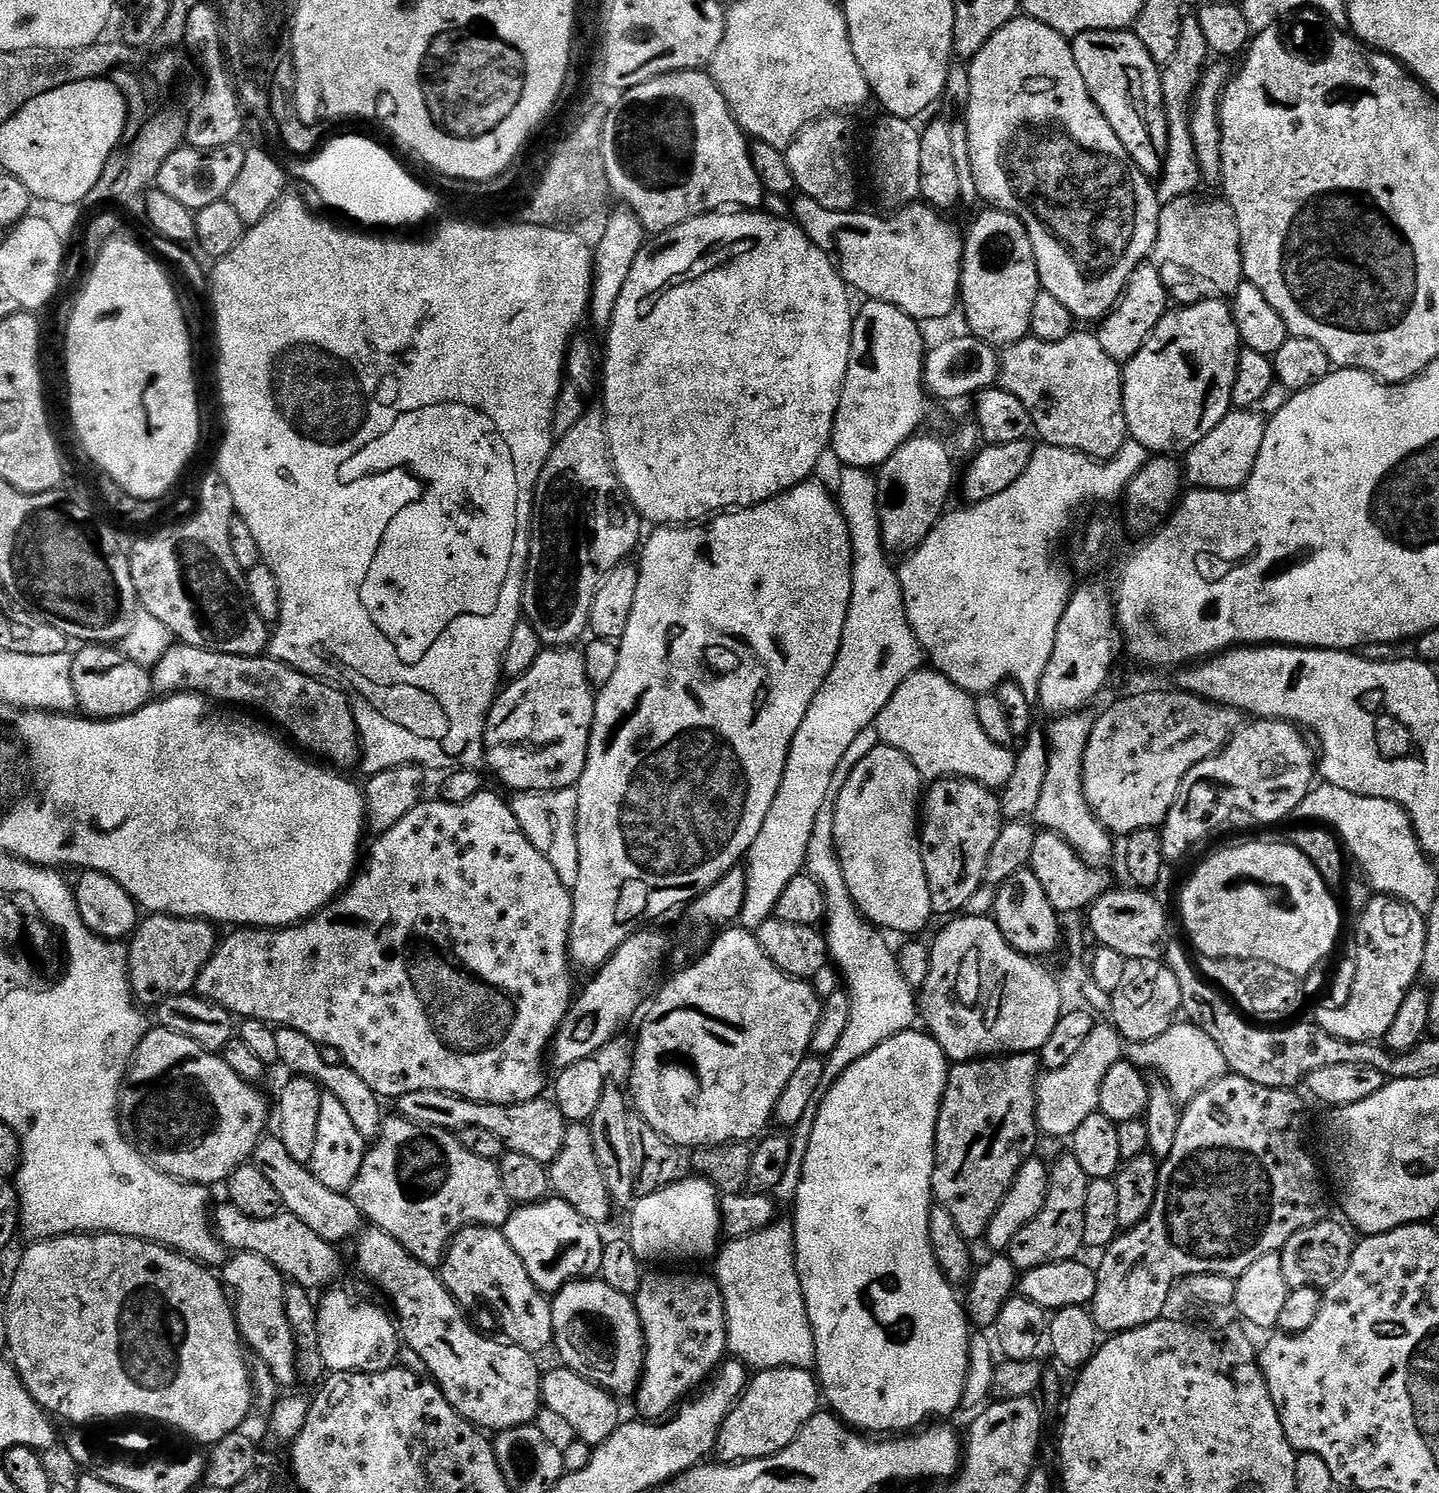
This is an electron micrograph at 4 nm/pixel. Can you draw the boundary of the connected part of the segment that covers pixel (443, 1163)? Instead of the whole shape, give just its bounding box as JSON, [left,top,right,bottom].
[350,1114,514,1270]

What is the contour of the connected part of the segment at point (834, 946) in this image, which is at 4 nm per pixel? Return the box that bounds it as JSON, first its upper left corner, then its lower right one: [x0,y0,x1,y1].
[810,915,918,1114]

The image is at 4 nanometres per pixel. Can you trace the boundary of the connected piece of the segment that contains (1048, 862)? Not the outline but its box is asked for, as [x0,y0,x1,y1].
[1030,831,1114,914]

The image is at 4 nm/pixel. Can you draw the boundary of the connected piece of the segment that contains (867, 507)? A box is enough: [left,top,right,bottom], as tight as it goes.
[738,467,926,930]

